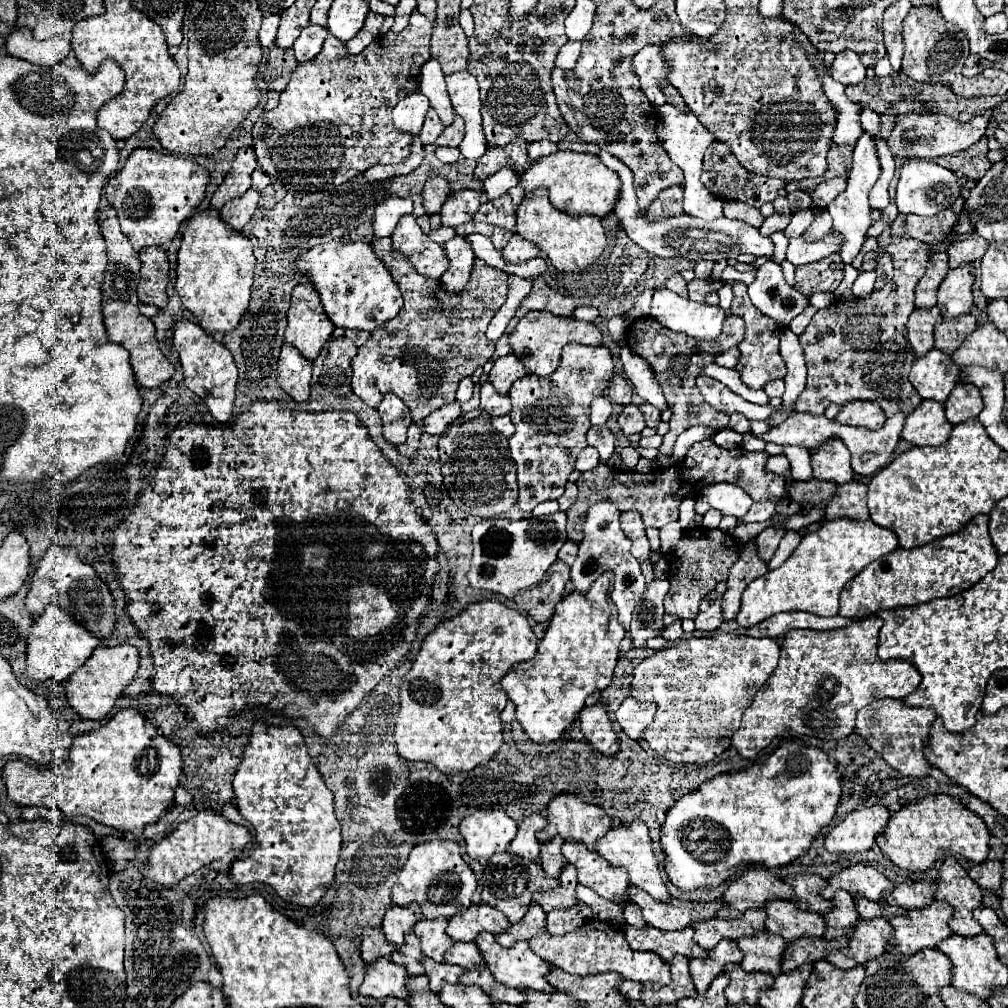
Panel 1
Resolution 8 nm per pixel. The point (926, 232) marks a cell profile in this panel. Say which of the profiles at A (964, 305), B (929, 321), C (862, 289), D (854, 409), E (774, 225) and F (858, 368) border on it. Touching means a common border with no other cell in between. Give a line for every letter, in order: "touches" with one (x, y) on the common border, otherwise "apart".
A: apart
B: apart
C: apart
D: apart
E: apart
F: touches (914, 239)

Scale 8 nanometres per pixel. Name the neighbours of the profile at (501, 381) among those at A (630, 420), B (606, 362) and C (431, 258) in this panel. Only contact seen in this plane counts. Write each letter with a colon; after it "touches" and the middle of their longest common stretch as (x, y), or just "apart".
A: apart
B: touches (514, 381)
C: apart

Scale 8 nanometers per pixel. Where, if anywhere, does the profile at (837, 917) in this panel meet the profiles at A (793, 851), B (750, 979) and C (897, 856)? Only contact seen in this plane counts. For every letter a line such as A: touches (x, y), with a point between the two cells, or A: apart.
A: apart
B: apart
C: apart

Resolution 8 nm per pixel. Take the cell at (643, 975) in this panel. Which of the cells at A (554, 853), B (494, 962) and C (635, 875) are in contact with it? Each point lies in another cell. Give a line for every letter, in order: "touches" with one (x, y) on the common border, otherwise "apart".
A: apart
B: touches (536, 954)
C: apart

